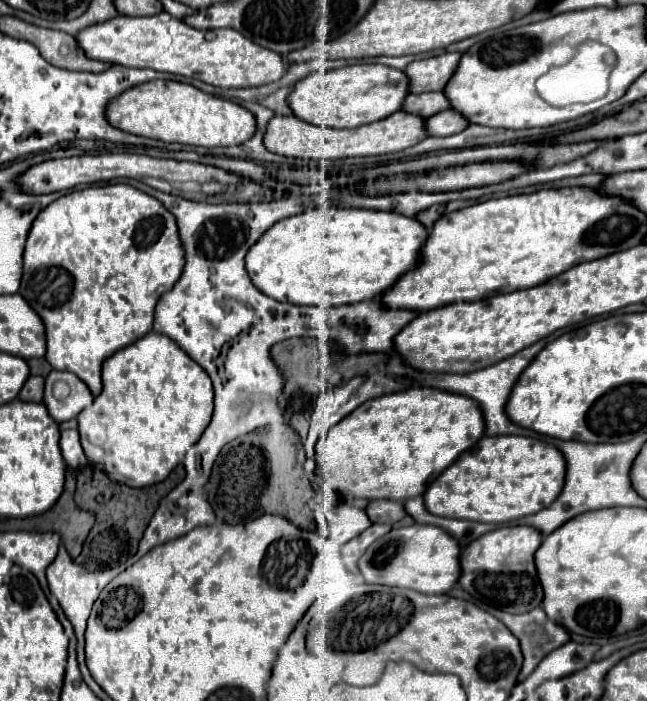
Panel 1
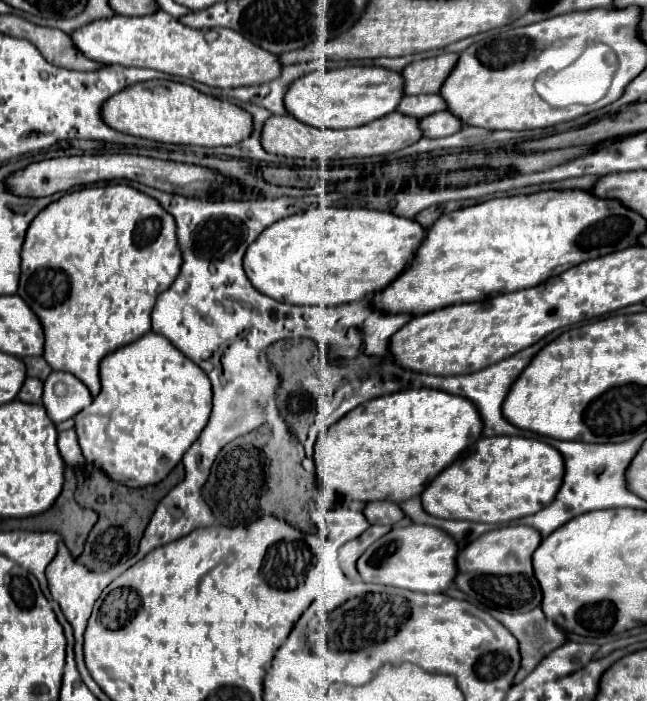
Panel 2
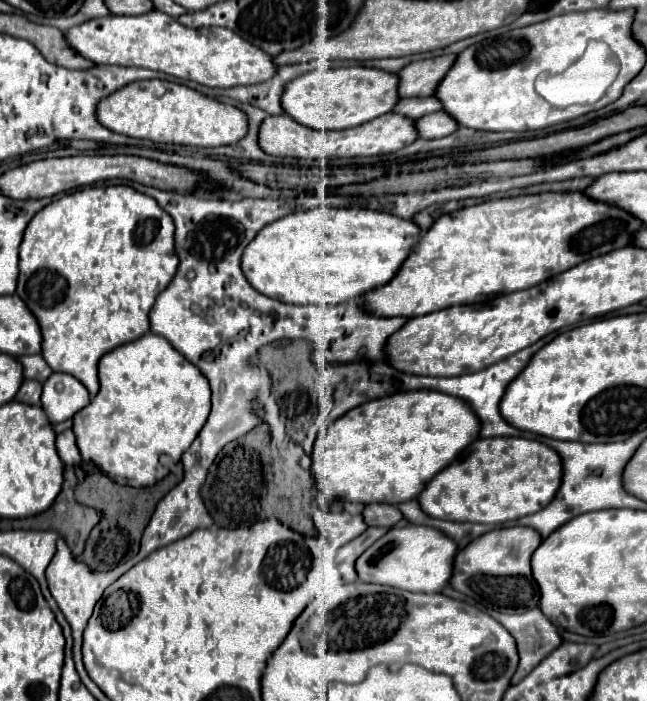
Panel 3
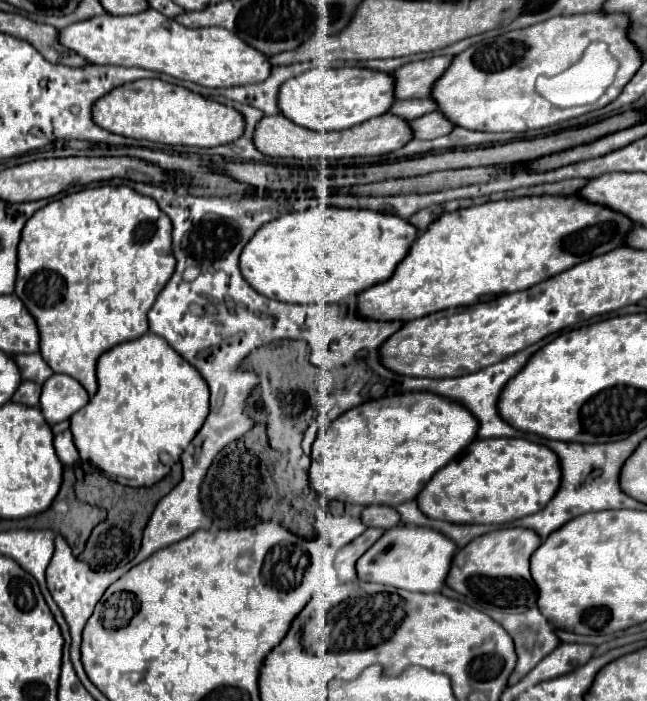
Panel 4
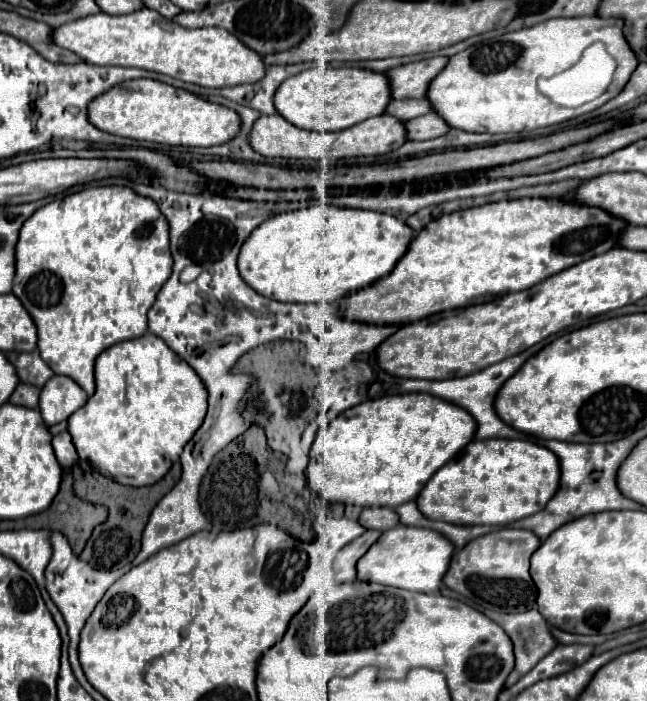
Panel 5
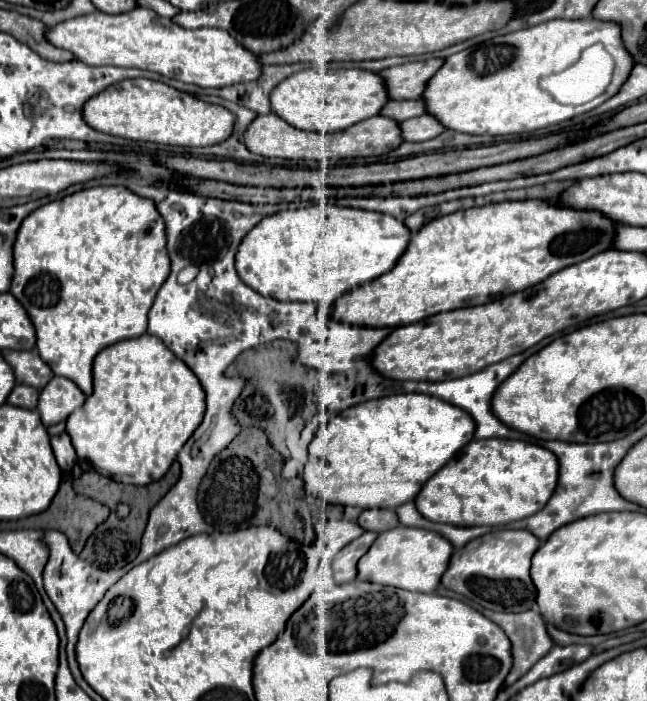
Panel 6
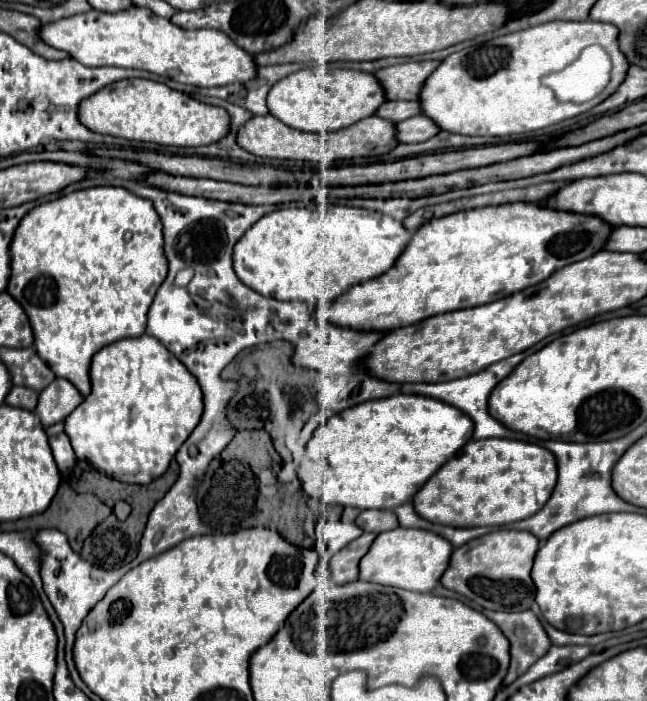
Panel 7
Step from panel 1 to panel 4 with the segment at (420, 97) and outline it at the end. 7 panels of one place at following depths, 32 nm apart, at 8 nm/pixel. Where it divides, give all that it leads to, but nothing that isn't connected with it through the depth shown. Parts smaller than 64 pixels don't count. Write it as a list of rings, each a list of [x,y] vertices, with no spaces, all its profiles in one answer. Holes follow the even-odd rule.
[[[420,98],[420,100],[396,100],[396,104],[392,104],[390,112],[394,116],[400,116],[404,120],[414,120],[414,118],[420,118],[428,112],[434,112],[438,110],[436,102],[432,98]]]

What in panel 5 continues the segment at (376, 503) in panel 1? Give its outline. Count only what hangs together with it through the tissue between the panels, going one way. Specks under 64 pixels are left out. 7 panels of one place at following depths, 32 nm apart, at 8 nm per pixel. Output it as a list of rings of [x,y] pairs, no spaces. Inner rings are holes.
[[[374,506],[374,508],[364,508],[360,518],[358,518],[358,522],[364,528],[368,528],[368,530],[384,532],[388,528],[398,526],[400,520],[398,520],[398,514],[392,508],[378,508],[378,506]]]

